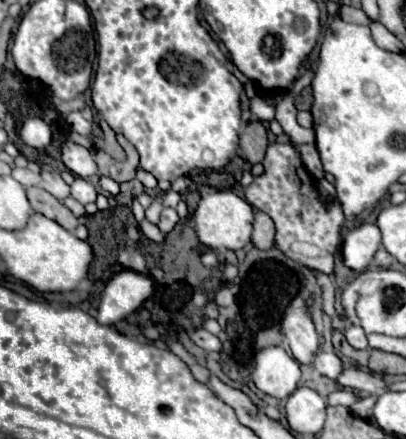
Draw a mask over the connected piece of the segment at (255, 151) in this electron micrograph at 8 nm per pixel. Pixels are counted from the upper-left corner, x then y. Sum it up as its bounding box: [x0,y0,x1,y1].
[240,120,268,166]

